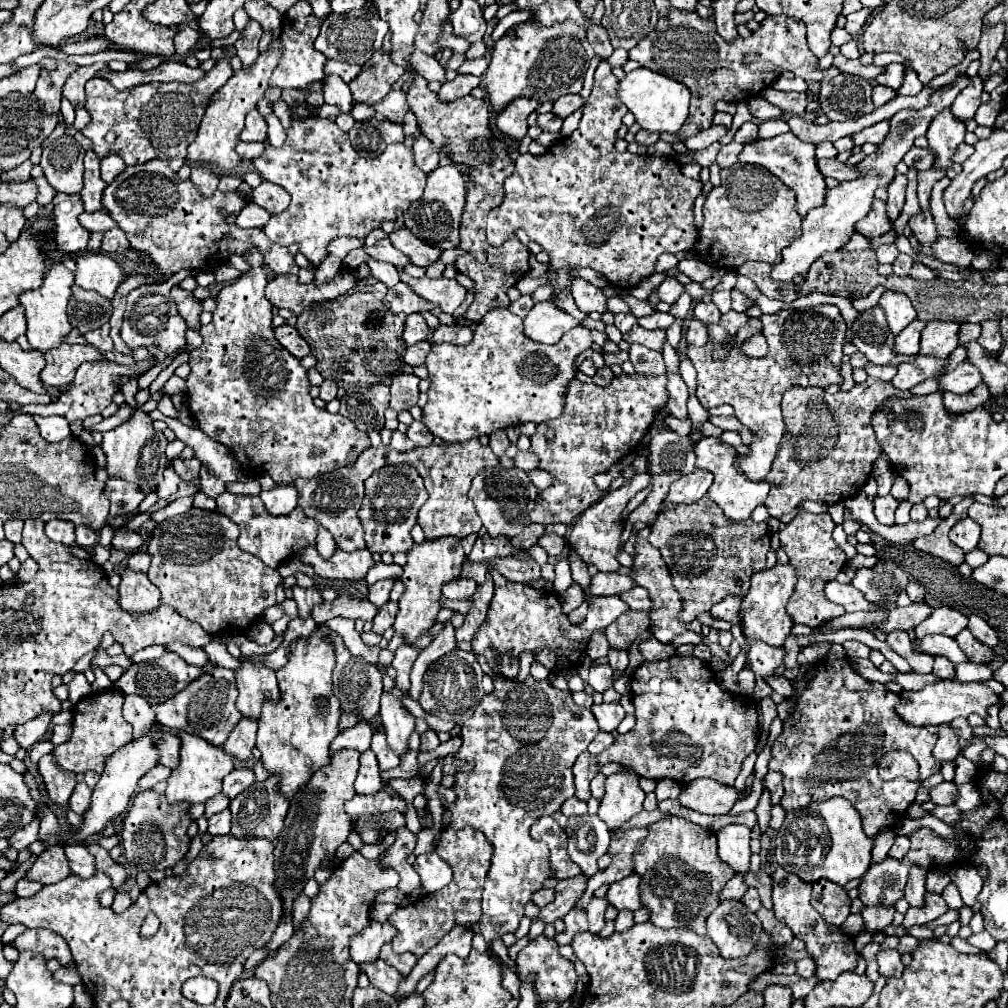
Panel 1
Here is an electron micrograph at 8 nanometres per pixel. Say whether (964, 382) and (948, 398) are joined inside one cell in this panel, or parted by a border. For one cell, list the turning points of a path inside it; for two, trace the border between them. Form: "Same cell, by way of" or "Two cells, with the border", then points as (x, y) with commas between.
Two cells, with the border (942, 392), (951, 391), (951, 393), (966, 395), (967, 393), (971, 393), (971, 391), (974, 391), (982, 382)

